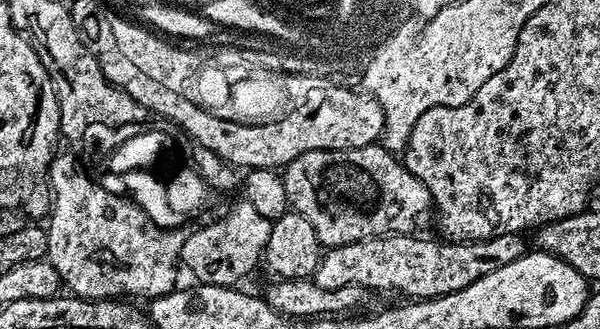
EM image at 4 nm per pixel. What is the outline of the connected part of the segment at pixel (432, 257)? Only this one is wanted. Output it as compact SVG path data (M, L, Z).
M507 232L491 236L489 240L449 242L444 238L419 240L416 234L371 236L362 242L350 242L346 246L329 248L321 255L319 271L328 275L323 281L326 290L338 290L338 286L362 286L365 290L381 288L388 292L393 288L404 298L427 298L462 290L478 278L490 274L506 262L524 255L526 245L519 232Z

